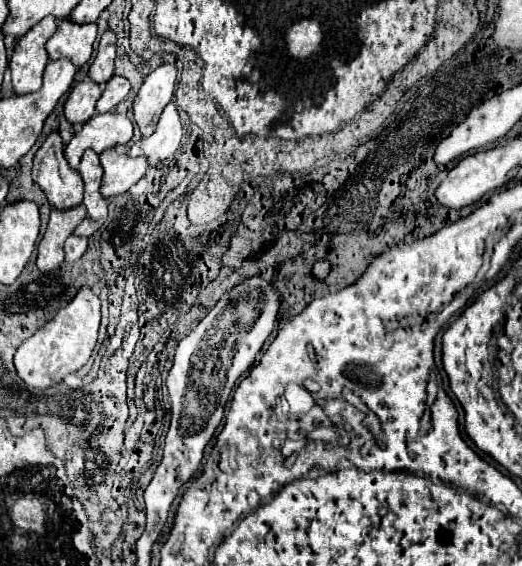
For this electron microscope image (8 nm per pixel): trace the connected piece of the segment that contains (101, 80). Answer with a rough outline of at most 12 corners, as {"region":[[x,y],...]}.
{"region":[[111,30],[101,36],[97,56],[89,68],[101,86],[115,70],[115,40]]}

